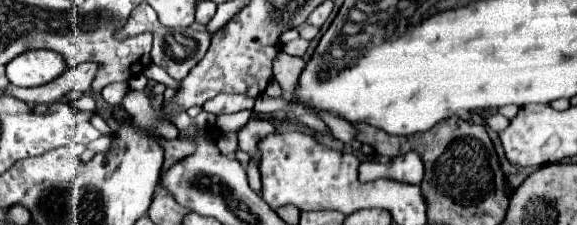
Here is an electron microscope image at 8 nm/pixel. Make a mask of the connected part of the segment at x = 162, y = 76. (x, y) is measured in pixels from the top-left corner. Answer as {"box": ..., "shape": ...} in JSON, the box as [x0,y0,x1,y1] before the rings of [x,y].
{"box":[144,63,179,90],"shape":[[[151,63],[147,68],[144,70],[144,75],[155,82],[163,83],[166,86],[177,90],[179,88],[179,82],[171,78],[165,70],[161,67],[157,66],[156,64]]]}

